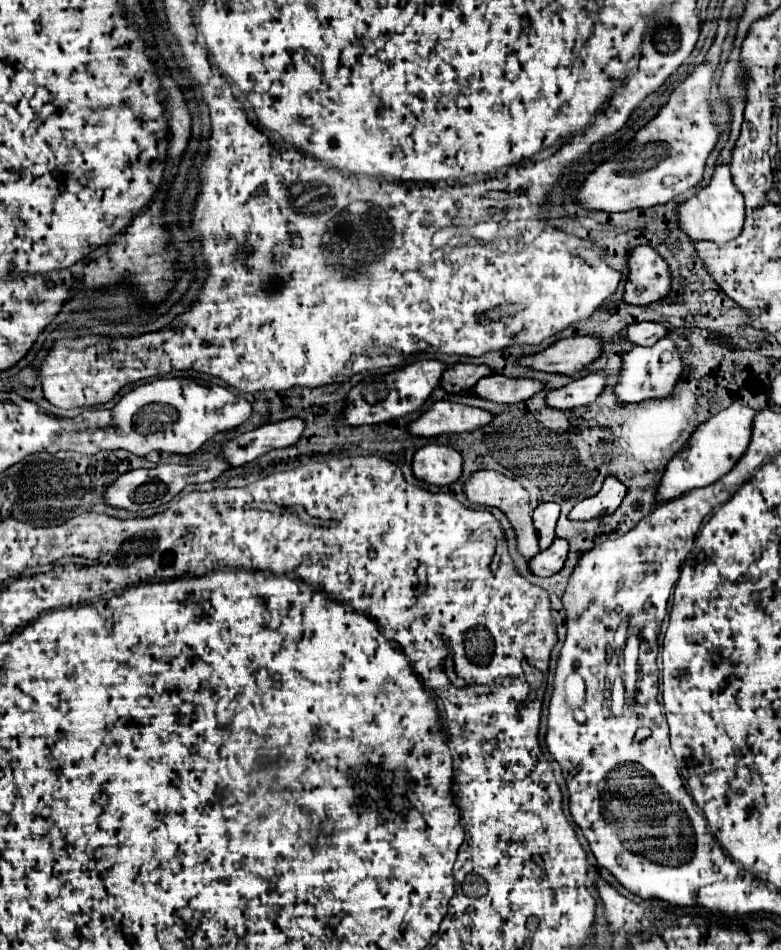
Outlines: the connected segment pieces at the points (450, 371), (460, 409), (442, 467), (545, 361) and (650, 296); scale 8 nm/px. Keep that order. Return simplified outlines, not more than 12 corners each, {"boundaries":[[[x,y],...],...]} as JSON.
{"boundaries":[[[452,365],[442,373],[440,387],[462,393],[482,377],[486,365]],[[436,401],[408,433],[464,433],[488,425],[488,411]],[[448,445],[416,451],[412,473],[428,485],[450,485],[462,457]],[[598,337],[560,339],[518,365],[576,375],[598,359]],[[638,245],[622,301],[650,305],[670,291],[666,261]]]}

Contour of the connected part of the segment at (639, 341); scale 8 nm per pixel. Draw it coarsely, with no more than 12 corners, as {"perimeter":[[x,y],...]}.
{"perimeter":[[632,323],[624,339],[634,345],[652,345],[666,337],[660,323]]}

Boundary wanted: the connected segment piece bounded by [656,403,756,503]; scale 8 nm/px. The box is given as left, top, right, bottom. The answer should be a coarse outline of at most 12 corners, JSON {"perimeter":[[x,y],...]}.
{"perimeter":[[740,403],[702,423],[670,459],[656,503],[724,477],[756,411]]}

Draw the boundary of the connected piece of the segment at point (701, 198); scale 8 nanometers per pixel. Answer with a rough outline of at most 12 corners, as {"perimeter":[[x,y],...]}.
{"perimeter":[[730,165],[678,207],[692,241],[726,243],[744,225]]}

